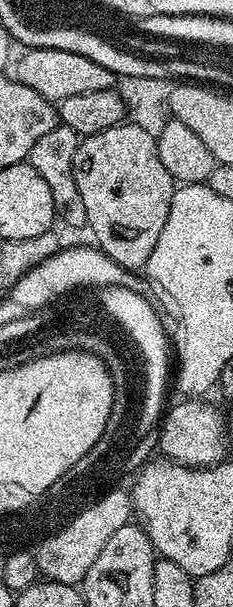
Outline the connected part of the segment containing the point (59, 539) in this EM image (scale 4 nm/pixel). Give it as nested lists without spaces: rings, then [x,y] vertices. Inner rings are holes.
[[[115,487],[103,493],[91,505],[85,506],[82,511],[72,516],[62,526],[64,529],[59,529],[47,539],[40,540],[35,554],[42,576],[57,583],[73,586],[78,586],[85,579],[89,567],[93,567],[97,555],[101,555],[105,543],[109,543],[113,531],[121,531],[121,527],[125,527],[132,520],[133,506],[130,492],[126,488],[119,488]]]

